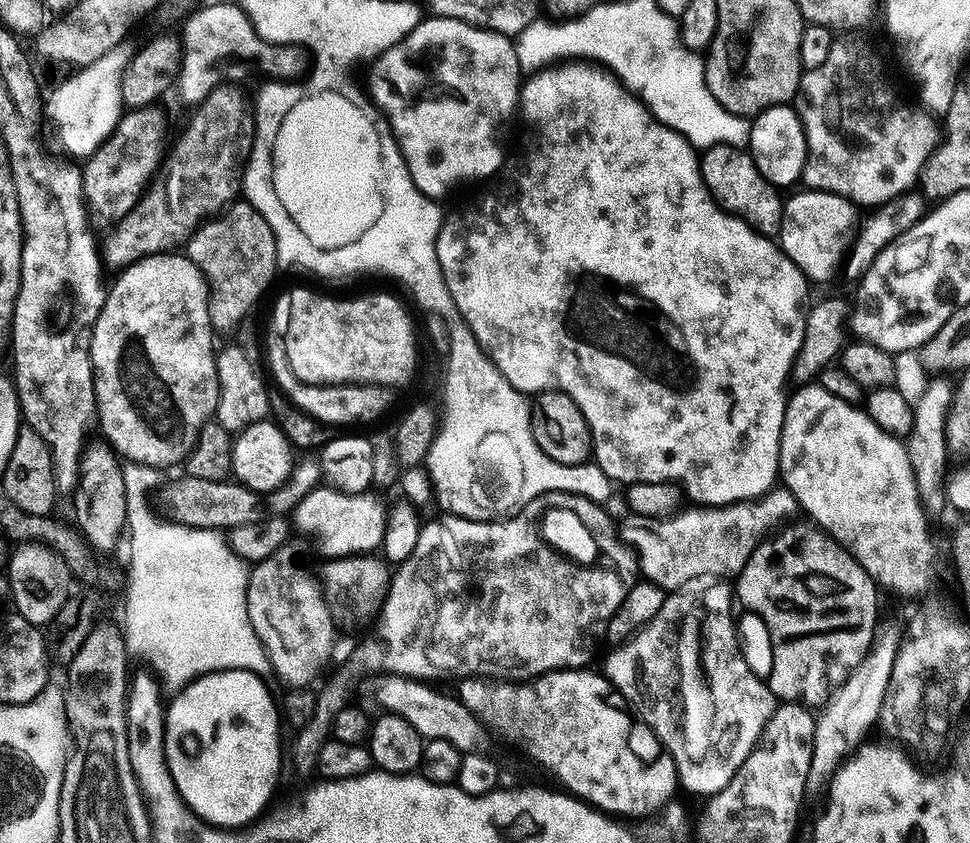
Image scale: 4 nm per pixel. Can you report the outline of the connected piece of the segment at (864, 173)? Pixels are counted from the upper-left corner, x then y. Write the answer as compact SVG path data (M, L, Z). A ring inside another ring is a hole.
M855 35L845 36L845 40L833 39L830 58L822 66L807 69L800 78L798 111L808 147L802 184L808 190L836 192L849 198L861 196L868 206L879 206L917 187L920 171L940 143L942 128L937 117L923 107L900 104L891 86L880 77L884 68L875 50L866 41L855 40Z

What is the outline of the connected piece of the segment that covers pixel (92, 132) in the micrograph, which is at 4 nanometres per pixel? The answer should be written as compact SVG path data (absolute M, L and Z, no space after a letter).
M127 46L110 50L110 54L102 54L102 58L98 58L90 66L90 72L93 72L92 84L88 80L81 84L71 84L66 80L49 96L47 93L42 112L47 123L48 120L52 123L52 132L56 135L61 150L65 152L61 152L65 157L87 158L94 155L116 129L126 111L122 98L122 78L133 55L133 49L130 50Z

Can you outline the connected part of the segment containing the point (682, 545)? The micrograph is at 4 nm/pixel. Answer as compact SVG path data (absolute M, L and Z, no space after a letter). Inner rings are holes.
M776 486L755 500L721 506L692 506L689 512L681 510L662 520L628 514L624 521L619 521L618 531L621 540L635 552L638 572L643 579L665 590L680 590L691 585L688 584L691 580L739 577L756 547L785 522L791 521L791 516L797 512L798 505L788 489Z

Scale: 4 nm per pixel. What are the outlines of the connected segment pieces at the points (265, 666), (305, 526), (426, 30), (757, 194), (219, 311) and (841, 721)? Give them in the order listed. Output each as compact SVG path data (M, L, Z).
M131 462L123 465L124 482L126 484L126 514L128 515L126 548L128 544L128 576L126 572L126 588L128 584L128 597L124 600L124 620L122 619L122 631L124 634L124 644L133 657L141 656L145 660L147 667L158 677L161 685L165 689L179 690L184 685L195 680L197 676L203 676L205 672L221 672L222 670L246 670L261 678L268 678L273 675L272 664L268 661L266 650L254 634L254 626L250 626L250 614L246 610L246 590L248 589L249 565L240 556L234 554L234 550L228 545L225 533L215 528L191 528L185 524L177 524L171 519L159 520L154 513L148 509L148 492L152 492L156 487L159 489L161 469L151 468L145 464L134 464Z
M321 485L310 492L292 511L292 524L298 531L315 538L327 559L373 553L383 545L388 512L372 492L342 492Z
M429 15L427 18L421 19L420 25L414 30L410 30L410 34L406 34L406 38L402 38L402 42L371 61L369 68L372 69L368 72L369 93L367 92L367 95L372 103L379 108L381 116L386 117L388 124L392 127L392 136L398 142L402 158L410 170L410 178L422 194L433 198L441 198L440 196L446 195L447 192L454 191L459 184L468 184L471 180L484 180L487 176L492 175L492 177L495 177L503 169L506 163L506 155L504 156L504 148L500 145L500 127L511 116L515 117L517 115L522 87L522 73L518 66L516 46L509 37L497 32L489 32L487 28L475 28L472 24L454 18Z
M725 144L705 148L700 156L700 173L706 182L708 193L725 212L738 217L766 237L779 237L784 200L778 189L766 182L766 178L762 178L758 166L752 161L751 152Z
M240 198L228 205L223 212L213 215L196 229L192 239L186 245L186 255L202 270L208 282L208 309L210 322L217 333L232 332L252 312L252 307L264 296L264 291L272 284L276 276L276 239L262 214L254 210L247 200Z
M896 624L879 625L875 640L858 666L834 690L832 697L819 709L816 716L816 729L812 743L812 761L810 762L809 781L813 785L823 785L835 773L836 769L865 743L868 730L879 721L880 711L886 698L890 674L894 670L894 660L900 650L902 628Z

